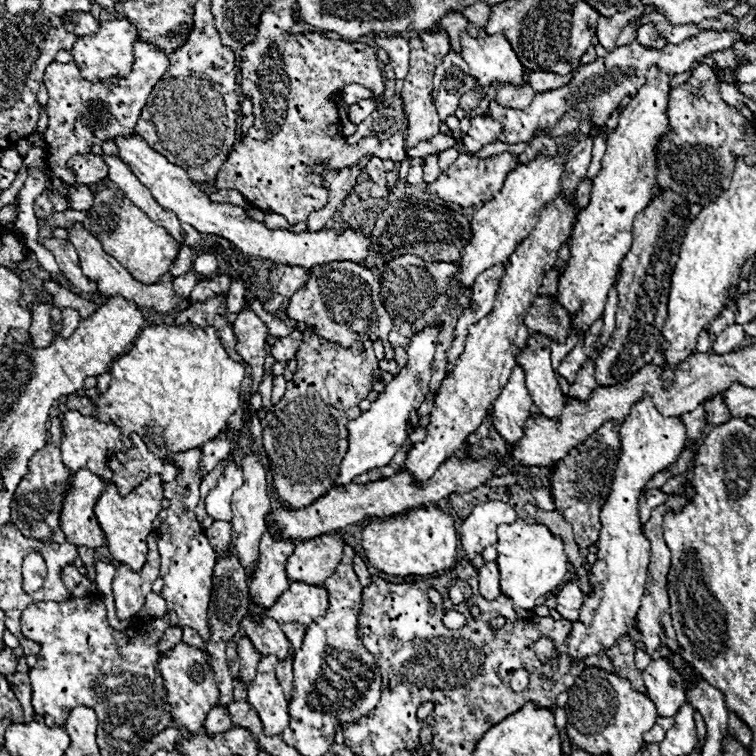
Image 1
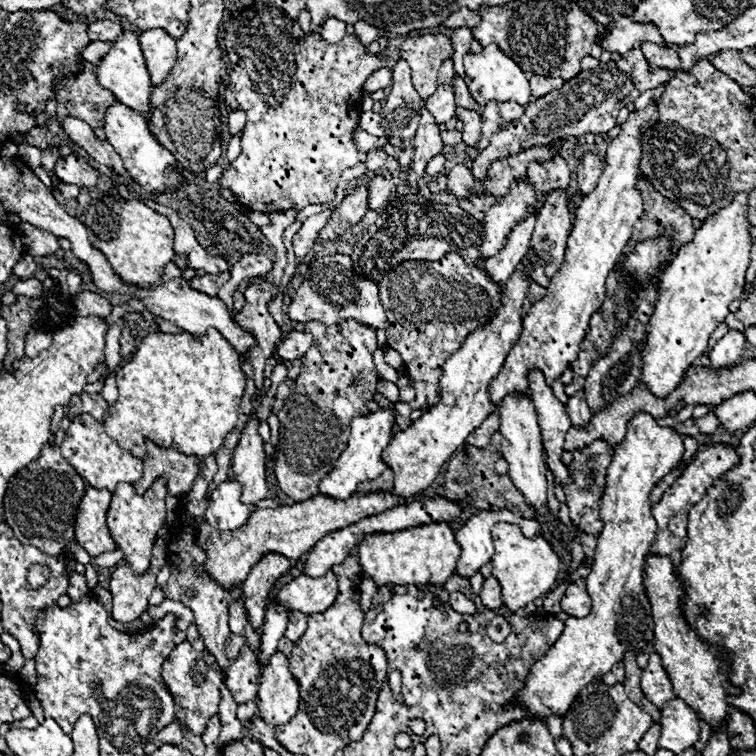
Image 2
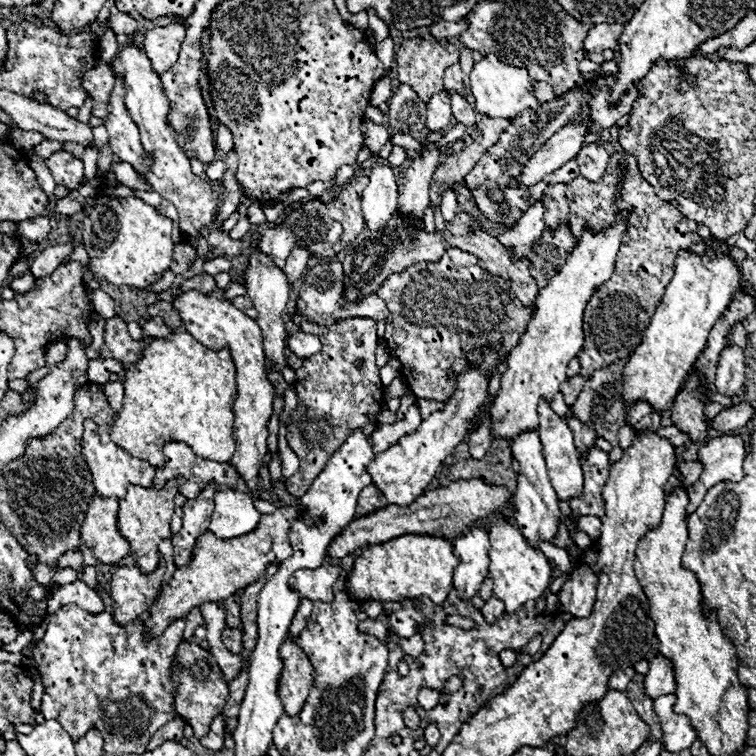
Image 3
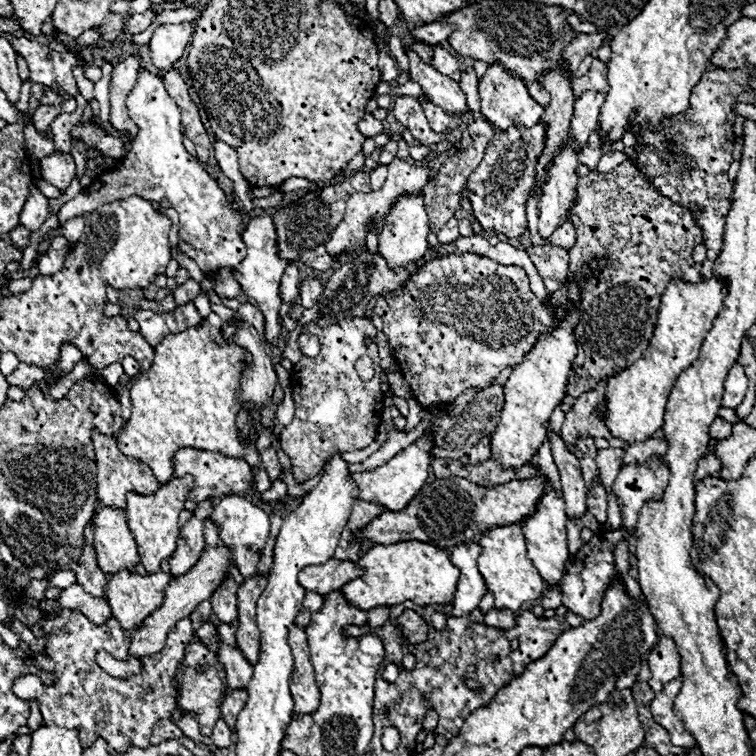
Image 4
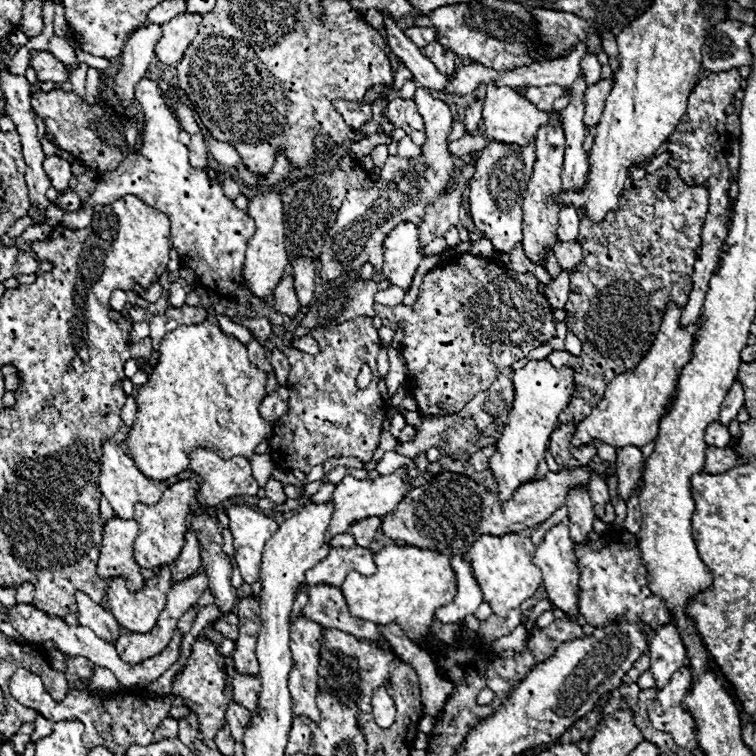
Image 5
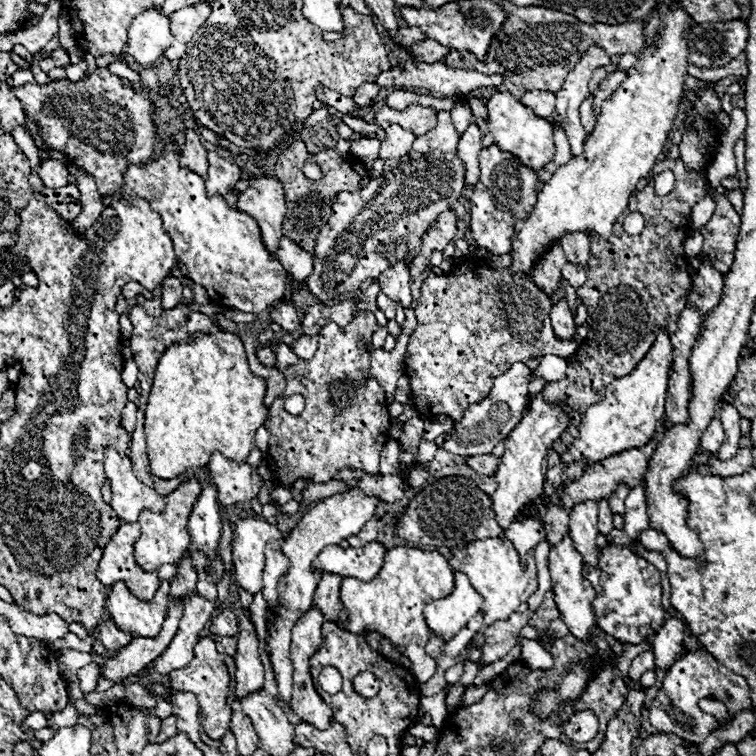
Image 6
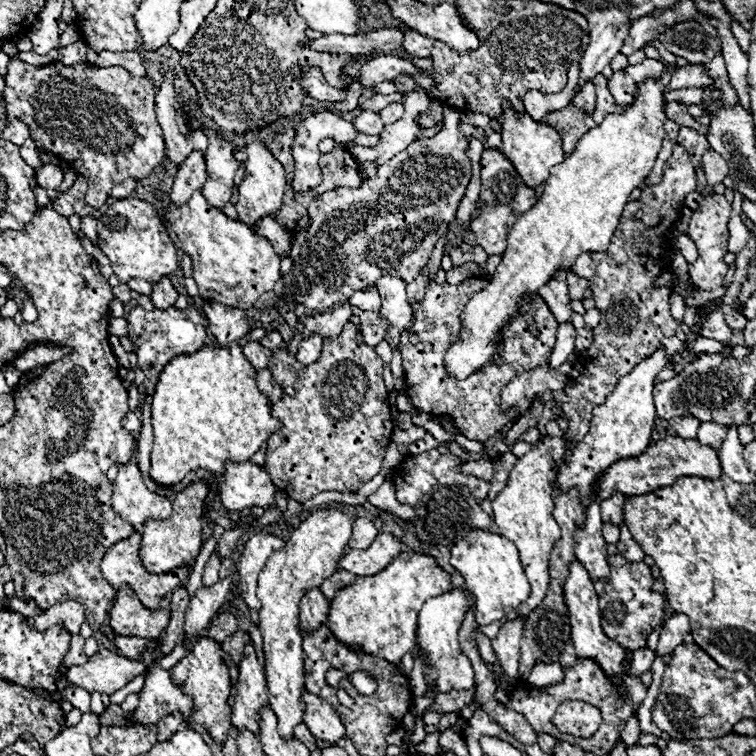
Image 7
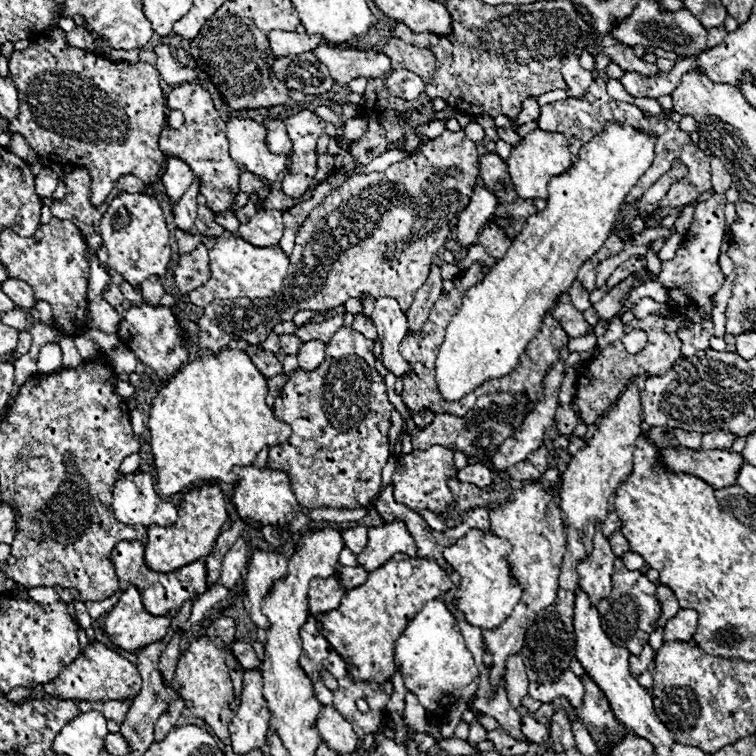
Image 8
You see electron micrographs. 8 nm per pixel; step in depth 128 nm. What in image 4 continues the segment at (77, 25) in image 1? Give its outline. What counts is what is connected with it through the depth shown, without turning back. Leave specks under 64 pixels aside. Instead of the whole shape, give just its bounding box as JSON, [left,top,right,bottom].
[126,10,158,34]

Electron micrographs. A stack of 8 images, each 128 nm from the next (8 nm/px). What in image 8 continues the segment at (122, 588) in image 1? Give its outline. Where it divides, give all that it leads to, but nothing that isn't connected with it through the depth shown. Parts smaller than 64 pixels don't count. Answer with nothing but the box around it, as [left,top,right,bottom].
[104,586,170,652]

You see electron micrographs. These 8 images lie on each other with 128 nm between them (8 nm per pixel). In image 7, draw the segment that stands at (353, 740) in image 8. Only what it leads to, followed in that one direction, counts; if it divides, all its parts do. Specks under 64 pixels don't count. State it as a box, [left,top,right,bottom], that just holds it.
[302,690,346,744]

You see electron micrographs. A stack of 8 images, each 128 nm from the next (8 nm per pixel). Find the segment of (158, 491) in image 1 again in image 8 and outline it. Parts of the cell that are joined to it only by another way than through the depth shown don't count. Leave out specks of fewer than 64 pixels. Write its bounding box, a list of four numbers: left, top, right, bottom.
[144,486,228,572]

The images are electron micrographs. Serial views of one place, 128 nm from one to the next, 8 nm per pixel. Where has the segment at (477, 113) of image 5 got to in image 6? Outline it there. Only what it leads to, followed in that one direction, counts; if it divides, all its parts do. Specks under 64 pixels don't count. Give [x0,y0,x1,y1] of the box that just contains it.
[458,124,482,188]

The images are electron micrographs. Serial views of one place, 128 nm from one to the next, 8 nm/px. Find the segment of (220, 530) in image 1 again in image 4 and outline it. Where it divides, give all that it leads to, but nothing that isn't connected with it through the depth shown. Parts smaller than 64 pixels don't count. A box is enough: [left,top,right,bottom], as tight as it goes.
[128,546,232,658]

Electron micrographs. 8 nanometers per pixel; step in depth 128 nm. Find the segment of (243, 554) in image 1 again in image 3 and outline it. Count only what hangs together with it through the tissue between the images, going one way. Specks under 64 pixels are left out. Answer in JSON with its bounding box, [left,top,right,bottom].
[174,290,274,490]

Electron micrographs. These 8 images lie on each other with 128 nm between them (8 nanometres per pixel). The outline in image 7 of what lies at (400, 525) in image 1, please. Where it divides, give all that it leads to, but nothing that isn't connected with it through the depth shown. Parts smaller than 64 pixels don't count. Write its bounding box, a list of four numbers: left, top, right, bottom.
[326,550,450,664]

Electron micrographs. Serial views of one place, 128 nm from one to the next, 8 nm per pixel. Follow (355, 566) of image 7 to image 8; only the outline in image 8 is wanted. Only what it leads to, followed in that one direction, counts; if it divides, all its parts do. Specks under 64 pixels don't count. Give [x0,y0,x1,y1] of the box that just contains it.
[356,520,418,572]

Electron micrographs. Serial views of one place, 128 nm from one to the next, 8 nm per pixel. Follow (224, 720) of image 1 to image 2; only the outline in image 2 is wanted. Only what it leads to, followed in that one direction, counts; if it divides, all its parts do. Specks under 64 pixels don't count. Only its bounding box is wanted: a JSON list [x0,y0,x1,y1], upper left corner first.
[202,716,220,746]

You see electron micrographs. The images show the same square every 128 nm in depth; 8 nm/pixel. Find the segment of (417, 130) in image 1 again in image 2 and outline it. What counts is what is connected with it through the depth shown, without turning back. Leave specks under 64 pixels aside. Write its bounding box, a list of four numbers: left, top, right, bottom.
[400,34,452,192]

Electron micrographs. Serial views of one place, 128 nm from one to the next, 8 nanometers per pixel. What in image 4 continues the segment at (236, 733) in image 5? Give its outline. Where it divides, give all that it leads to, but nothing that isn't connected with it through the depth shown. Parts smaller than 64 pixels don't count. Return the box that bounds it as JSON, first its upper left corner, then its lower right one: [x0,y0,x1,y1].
[222,690,248,730]

